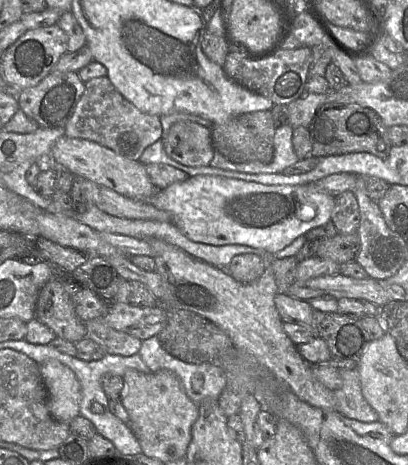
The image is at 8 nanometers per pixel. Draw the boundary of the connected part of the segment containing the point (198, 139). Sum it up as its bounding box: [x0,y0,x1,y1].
[161,121,214,167]

